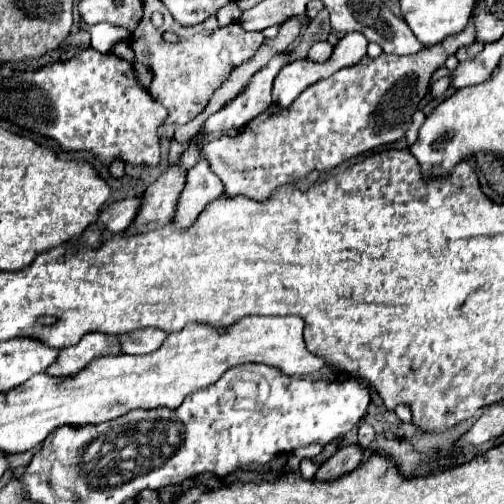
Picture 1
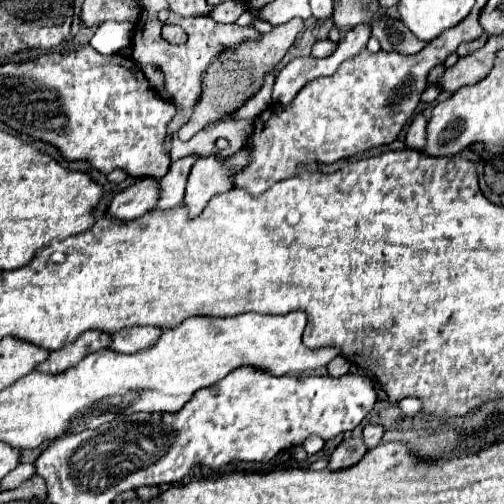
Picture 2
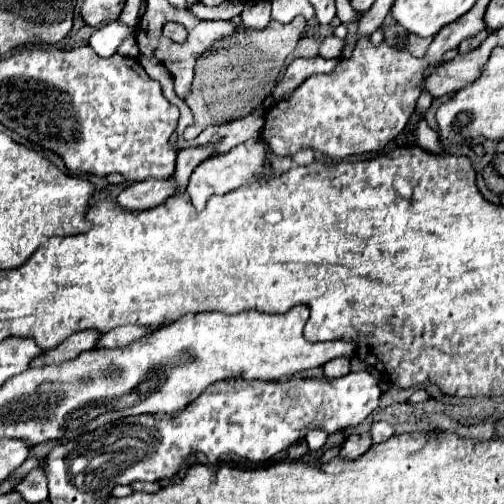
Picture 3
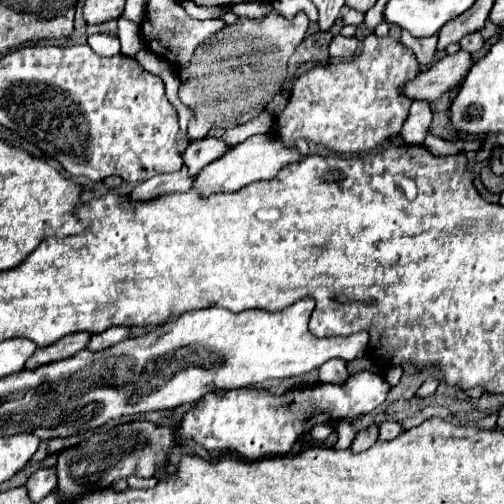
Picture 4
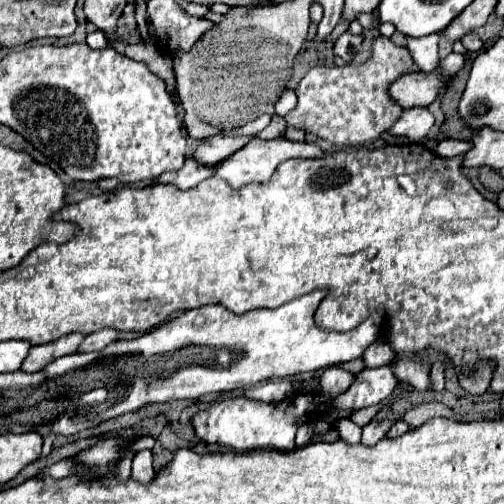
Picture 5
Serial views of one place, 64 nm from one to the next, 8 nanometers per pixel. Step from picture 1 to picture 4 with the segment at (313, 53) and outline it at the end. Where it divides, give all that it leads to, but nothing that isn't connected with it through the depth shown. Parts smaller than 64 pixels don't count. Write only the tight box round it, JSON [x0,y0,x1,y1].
[330,36,358,60]

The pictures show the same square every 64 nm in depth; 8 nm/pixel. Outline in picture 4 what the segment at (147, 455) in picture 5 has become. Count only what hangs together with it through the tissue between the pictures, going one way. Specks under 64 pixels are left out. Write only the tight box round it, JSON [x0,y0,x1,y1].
[128,474,158,488]

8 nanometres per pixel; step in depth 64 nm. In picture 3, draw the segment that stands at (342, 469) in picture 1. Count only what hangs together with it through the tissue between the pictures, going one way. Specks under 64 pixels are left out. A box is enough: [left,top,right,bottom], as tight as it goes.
[340,432,372,460]

